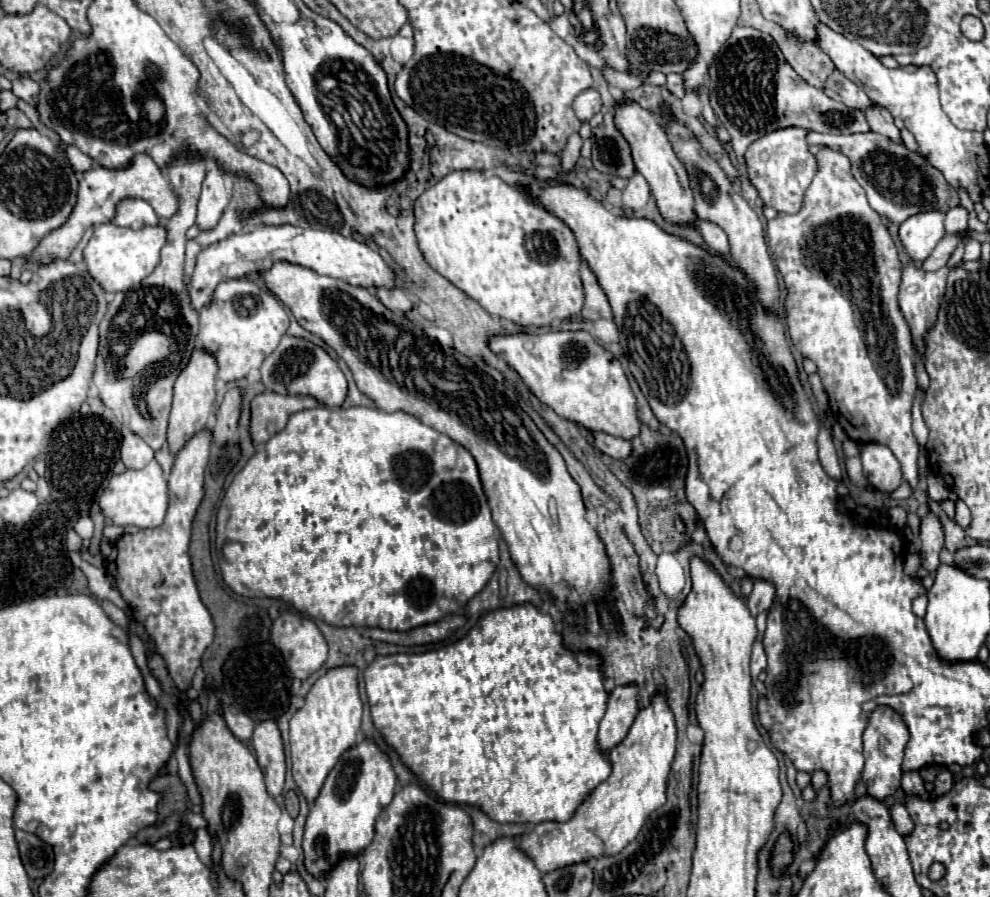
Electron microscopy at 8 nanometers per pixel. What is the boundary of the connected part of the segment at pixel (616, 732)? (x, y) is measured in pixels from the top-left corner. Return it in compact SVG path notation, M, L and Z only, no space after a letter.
M624 684L612 690L606 714L600 722L600 734L598 734L600 750L604 752L612 750L628 734L638 714L638 702L640 694L636 692L636 684Z

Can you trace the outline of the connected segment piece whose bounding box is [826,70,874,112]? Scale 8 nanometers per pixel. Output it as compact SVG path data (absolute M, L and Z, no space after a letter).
M834 70L826 82L826 94L836 100L842 102L850 108L860 108L862 112L868 110L868 104L874 104L866 92L862 88L858 88L854 82L850 82L844 74L840 74L838 70Z

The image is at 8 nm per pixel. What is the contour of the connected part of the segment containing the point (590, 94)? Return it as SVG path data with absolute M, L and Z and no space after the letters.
M594 88L580 92L578 98L574 100L574 114L582 122L588 122L596 112L600 112L600 108L602 108L602 100L600 100L600 94Z

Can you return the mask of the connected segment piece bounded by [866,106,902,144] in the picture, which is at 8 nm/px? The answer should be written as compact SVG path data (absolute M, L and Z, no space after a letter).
M874 106L866 112L866 116L868 116L868 124L870 124L872 132L878 132L878 134L890 138L894 144L902 144L900 130L894 126L894 120L886 108Z

